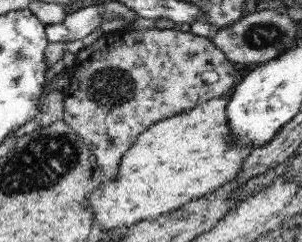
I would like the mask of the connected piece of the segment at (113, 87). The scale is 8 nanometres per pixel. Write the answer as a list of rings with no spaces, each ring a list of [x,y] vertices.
[[[122,28],[105,33],[96,43],[82,48],[75,55],[70,85],[64,91],[63,120],[90,147],[98,165],[108,180],[117,178],[122,155],[138,141],[138,136],[157,121],[194,109],[210,99],[222,97],[234,87],[236,69],[210,37],[200,37],[191,31],[173,29]]]

